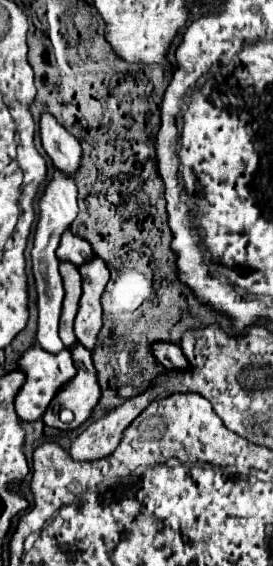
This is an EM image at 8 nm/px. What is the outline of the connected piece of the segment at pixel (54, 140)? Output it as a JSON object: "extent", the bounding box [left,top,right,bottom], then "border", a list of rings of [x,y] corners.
{"extent":[40,112,82,174],"border":[[[50,112],[40,116],[40,138],[46,154],[52,158],[54,166],[66,174],[74,174],[82,156],[80,142],[60,126]]]}

